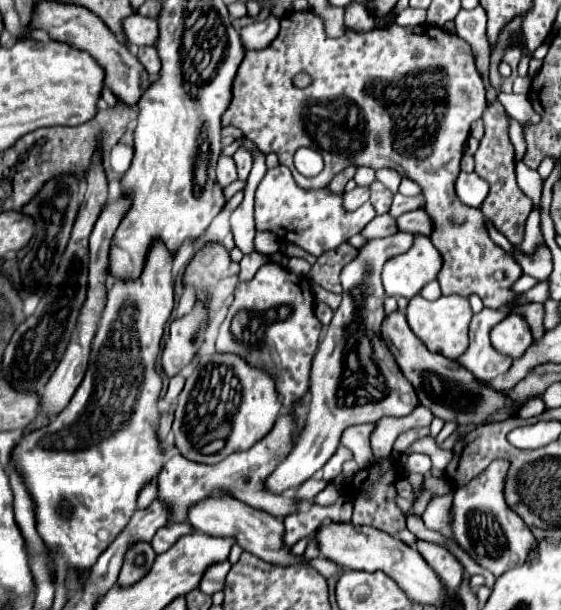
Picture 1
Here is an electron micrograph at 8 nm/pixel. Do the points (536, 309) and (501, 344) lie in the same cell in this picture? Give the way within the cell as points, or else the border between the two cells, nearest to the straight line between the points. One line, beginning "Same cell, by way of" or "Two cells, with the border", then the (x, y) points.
Two cells, with the border (512, 312), (526, 317), (526, 320), (528, 321), (528, 324), (530, 325), (532, 331), (533, 339)

